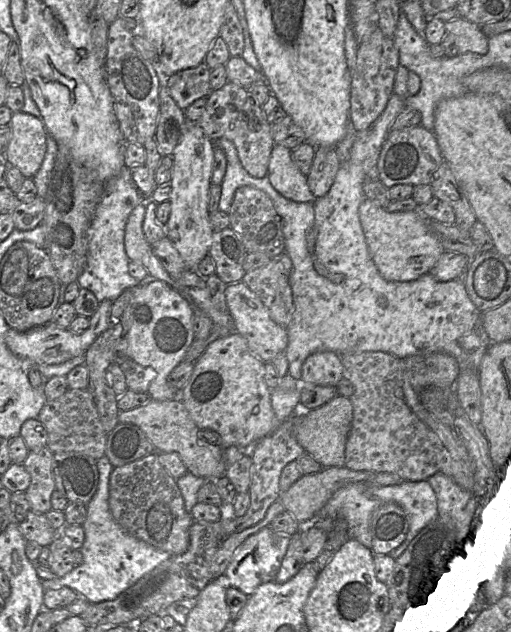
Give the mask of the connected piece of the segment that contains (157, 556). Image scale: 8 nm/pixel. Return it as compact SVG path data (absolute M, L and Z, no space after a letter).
M106 455L97 460L99 483L97 491L87 504L82 527L84 543L80 549L83 562L63 577L42 580L44 591L68 587L81 593L90 603L114 600L138 579L171 557L171 554L127 534L113 519L109 508L109 480L113 470Z

